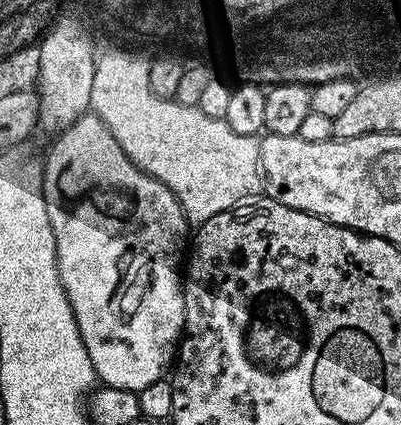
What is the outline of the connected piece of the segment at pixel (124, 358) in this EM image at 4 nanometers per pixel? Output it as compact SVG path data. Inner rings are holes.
M78 114L62 131L65 132L54 141L45 163L43 159L43 182L41 185L45 194L47 221L51 221L51 233L55 233L55 253L57 254L57 268L61 284L67 293L67 301L75 313L75 321L79 325L79 337L83 337L87 357L91 357L91 365L95 369L98 380L107 387L135 392L142 391L147 389L147 385L155 385L155 381L166 378L167 372L178 354L179 340L185 330L185 289L183 286L183 256L187 251L185 211L181 208L180 201L171 193L171 189L167 189L167 185L163 185L153 175L142 171L129 159L129 155L120 148L119 143L97 114Z

